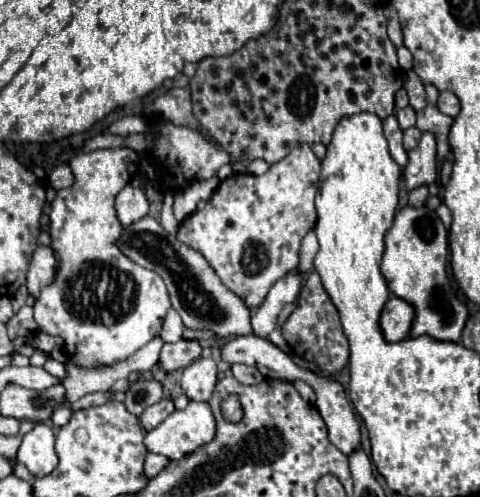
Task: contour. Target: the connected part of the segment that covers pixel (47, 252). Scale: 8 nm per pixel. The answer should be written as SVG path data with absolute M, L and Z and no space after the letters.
M38 246L28 262L28 276L26 276L26 286L28 292L38 298L38 292L42 286L50 284L54 280L54 270L56 270L56 258L48 246Z

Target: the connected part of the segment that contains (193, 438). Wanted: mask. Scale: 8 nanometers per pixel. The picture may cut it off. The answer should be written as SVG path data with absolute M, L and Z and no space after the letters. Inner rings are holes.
M190 402L184 410L174 410L158 428L146 432L144 446L148 448L148 452L162 454L168 460L180 460L182 456L194 452L198 446L210 442L214 438L214 430L216 422L210 406L206 402Z

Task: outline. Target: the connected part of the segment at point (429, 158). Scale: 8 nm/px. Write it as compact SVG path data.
M424 132L418 146L408 152L408 166L404 168L406 188L412 190L422 184L432 184L436 180L436 136Z

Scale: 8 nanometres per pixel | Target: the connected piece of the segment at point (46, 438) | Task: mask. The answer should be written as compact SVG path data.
M38 422L22 440L18 448L18 462L22 462L32 476L46 476L58 466L54 452L54 432L48 424Z

